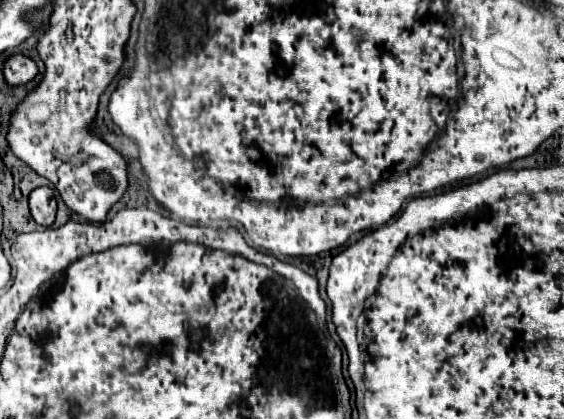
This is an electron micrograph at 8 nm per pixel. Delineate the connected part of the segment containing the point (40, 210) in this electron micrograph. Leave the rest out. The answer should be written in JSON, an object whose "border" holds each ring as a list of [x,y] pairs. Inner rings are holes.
{"border":[[[39,186],[29,196],[29,210],[37,224],[51,226],[57,212],[57,202],[53,196],[53,190],[49,186]]]}

